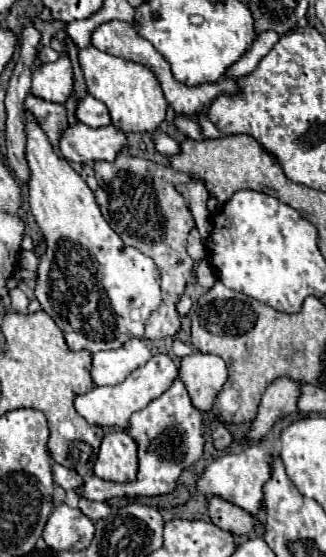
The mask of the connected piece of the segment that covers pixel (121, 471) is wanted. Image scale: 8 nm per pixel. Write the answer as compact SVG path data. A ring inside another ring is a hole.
M107 432L103 436L97 462L93 466L95 476L107 482L135 482L139 470L137 442L123 432Z

